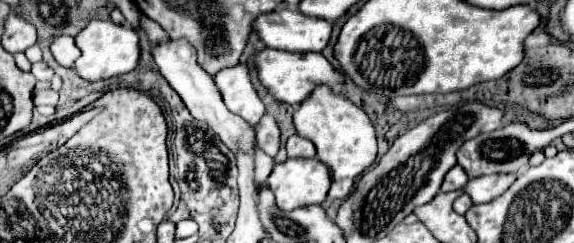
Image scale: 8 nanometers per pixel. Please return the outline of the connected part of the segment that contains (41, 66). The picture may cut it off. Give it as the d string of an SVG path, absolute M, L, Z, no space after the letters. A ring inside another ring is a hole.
M40 60L40 62L36 62L36 64L32 64L32 74L38 78L38 80L42 80L42 82L46 82L46 80L50 80L52 78L52 74L54 74L54 70L44 62L44 60Z

